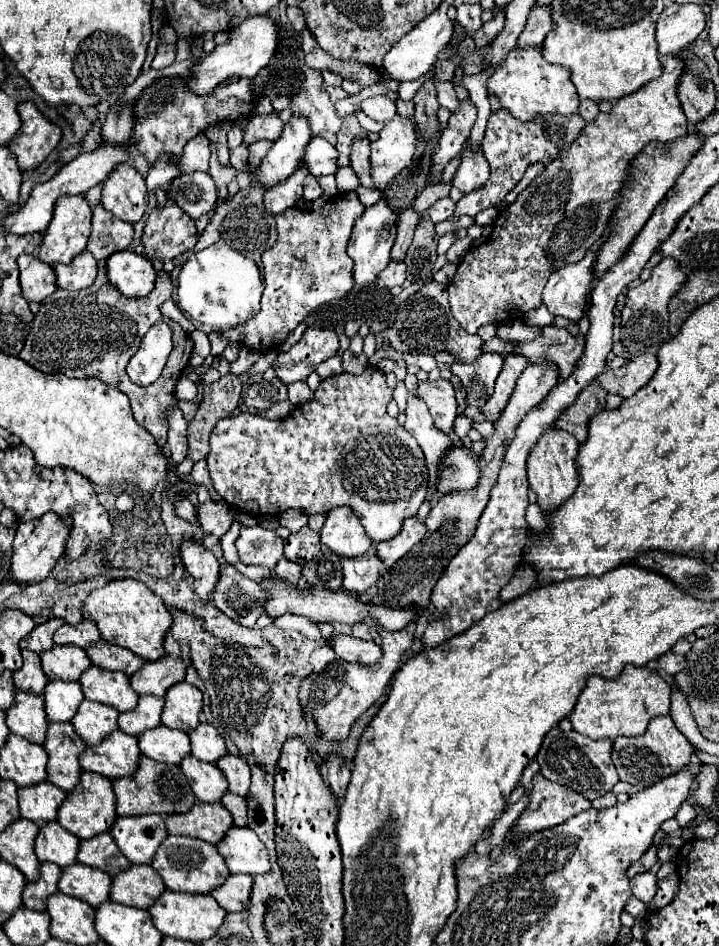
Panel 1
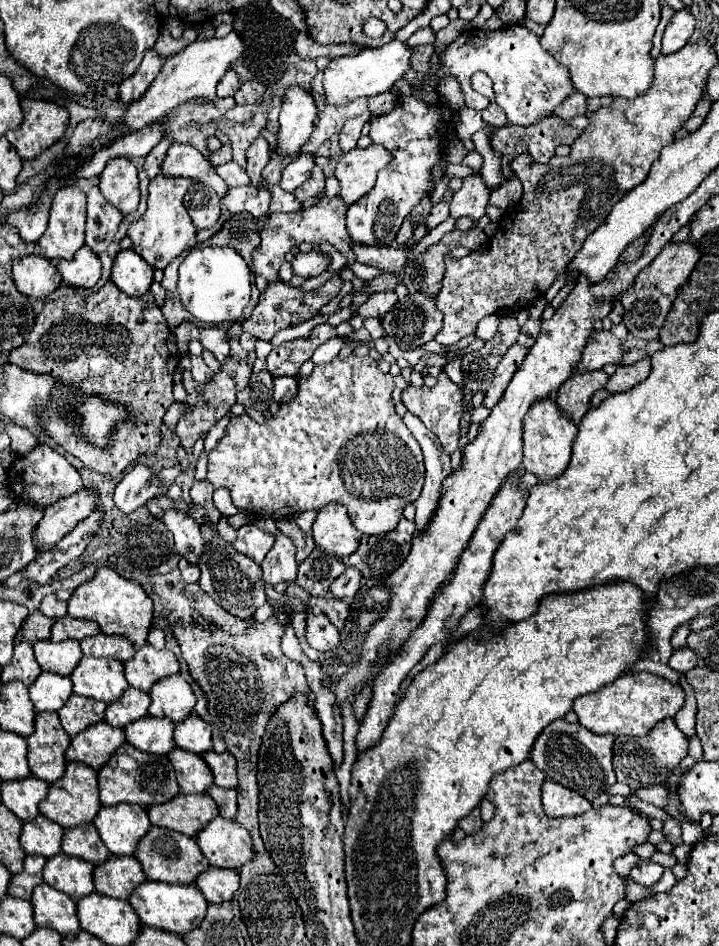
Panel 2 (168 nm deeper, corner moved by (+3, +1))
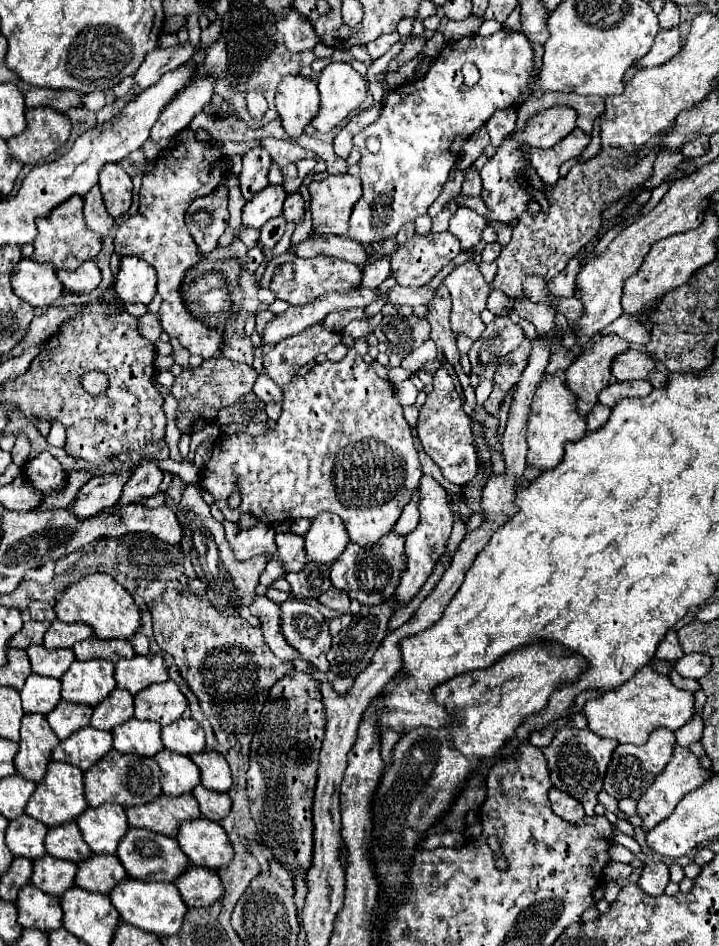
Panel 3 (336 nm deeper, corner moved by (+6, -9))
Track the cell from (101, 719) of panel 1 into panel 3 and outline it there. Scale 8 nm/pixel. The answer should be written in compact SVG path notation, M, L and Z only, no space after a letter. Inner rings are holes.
M59 702L47 716L49 726L53 728L53 732L57 734L59 740L69 738L71 734L75 734L77 730L85 728L91 724L91 714L93 708L85 706L85 704L73 704L73 702Z

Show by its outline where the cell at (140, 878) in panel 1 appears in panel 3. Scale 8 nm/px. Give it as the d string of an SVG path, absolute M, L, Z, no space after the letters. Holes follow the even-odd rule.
M93 854L93 858L77 864L77 886L97 894L109 894L117 882L123 882L127 876L119 858L113 854Z

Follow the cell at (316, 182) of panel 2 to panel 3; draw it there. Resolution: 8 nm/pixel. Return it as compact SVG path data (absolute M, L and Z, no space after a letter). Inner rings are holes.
M293 192L287 196L285 200L285 208L283 208L283 216L287 218L287 222L299 222L305 214L305 200L301 196L301 192Z

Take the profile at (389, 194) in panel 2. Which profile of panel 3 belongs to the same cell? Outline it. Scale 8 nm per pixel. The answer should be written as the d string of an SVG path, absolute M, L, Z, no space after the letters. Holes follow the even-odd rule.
M499 30L487 38L465 36L461 40L449 42L421 80L391 90L389 98L383 102L381 116L373 124L369 124L361 134L357 134L357 138L353 138L353 144L361 150L359 176L363 180L363 196L353 208L347 236L363 244L365 248L371 248L371 244L375 242L383 242L387 238L393 240L401 226L427 214L429 206L441 194L451 168L455 168L463 142L473 134L473 130L481 128L497 110L519 110L527 100L531 100L535 94L533 86L537 84L539 74L541 70L535 64L533 48L525 34ZM465 62L473 62L481 72L481 80L473 88L463 86L461 66ZM371 136L379 138L381 142L381 150L377 154L371 154L367 150L367 138Z

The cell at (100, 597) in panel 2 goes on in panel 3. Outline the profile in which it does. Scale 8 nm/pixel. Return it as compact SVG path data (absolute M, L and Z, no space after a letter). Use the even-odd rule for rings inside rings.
M89 574L81 582L71 584L63 592L61 600L57 600L55 612L61 622L89 624L95 636L101 640L113 640L113 638L131 640L141 626L139 606L135 604L131 594L121 584L117 584L109 574Z

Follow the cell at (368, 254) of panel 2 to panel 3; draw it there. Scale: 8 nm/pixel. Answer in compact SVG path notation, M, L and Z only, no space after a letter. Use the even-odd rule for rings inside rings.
M321 236L321 238L307 238L295 248L299 258L315 258L315 256L333 256L339 260L349 260L355 266L365 268L369 260L369 252L351 238L343 236Z

